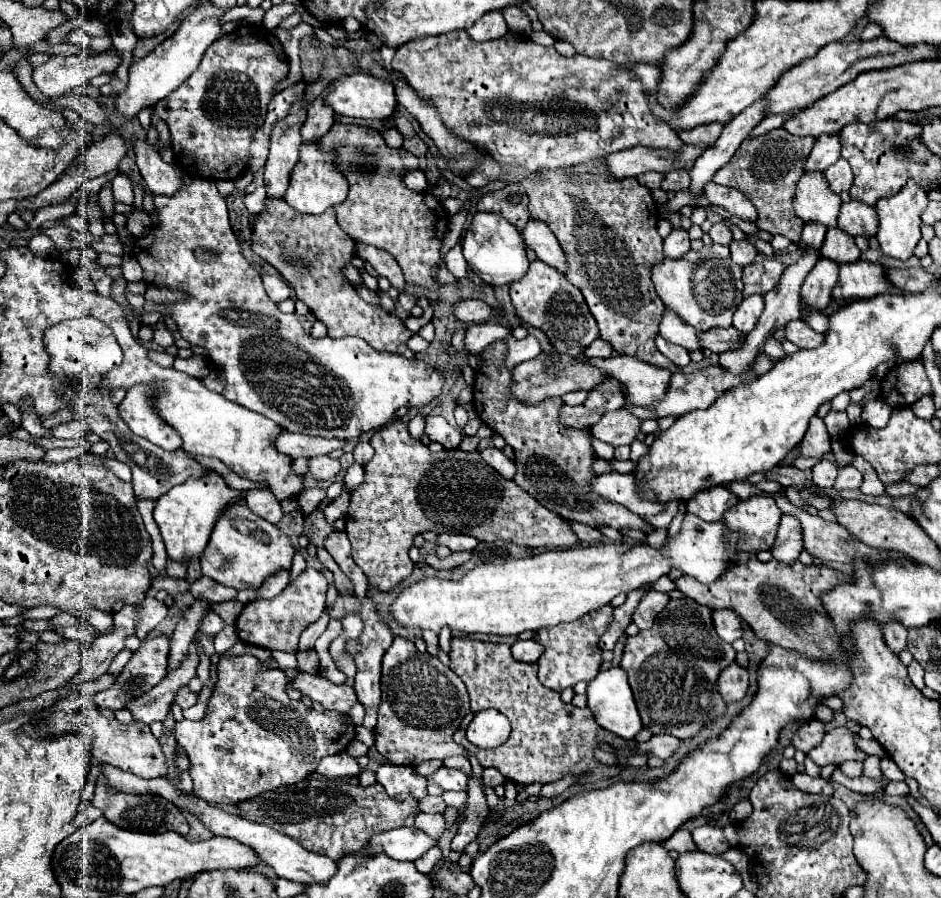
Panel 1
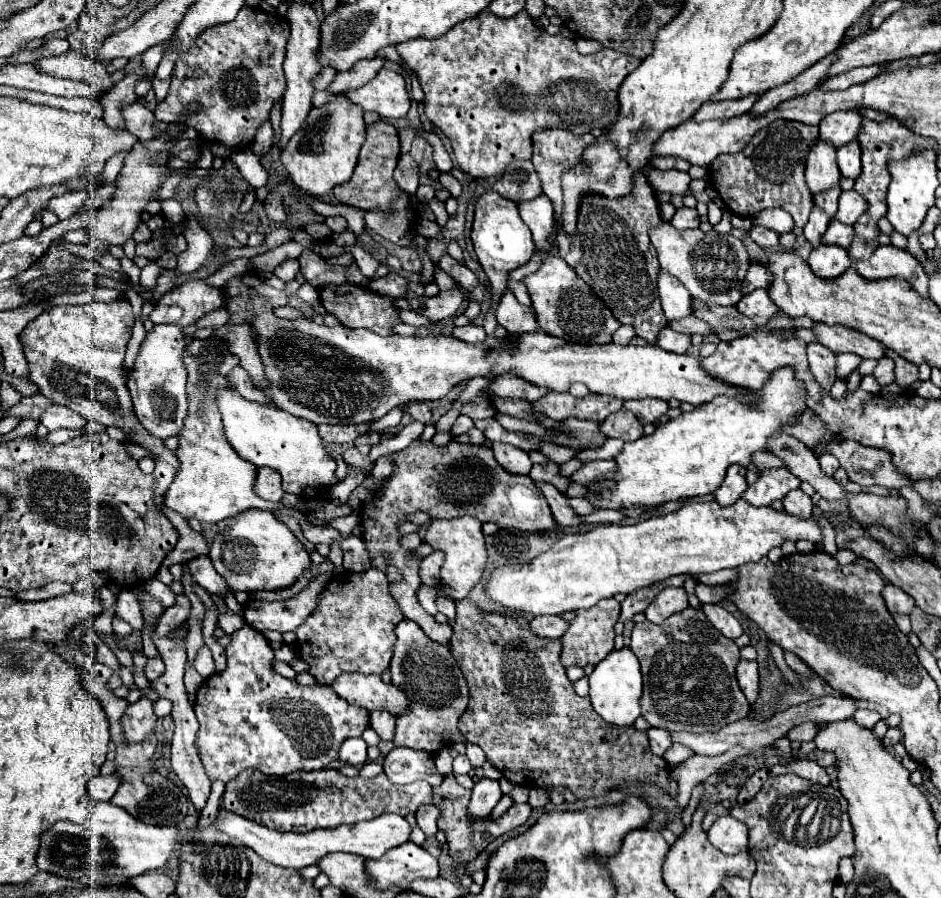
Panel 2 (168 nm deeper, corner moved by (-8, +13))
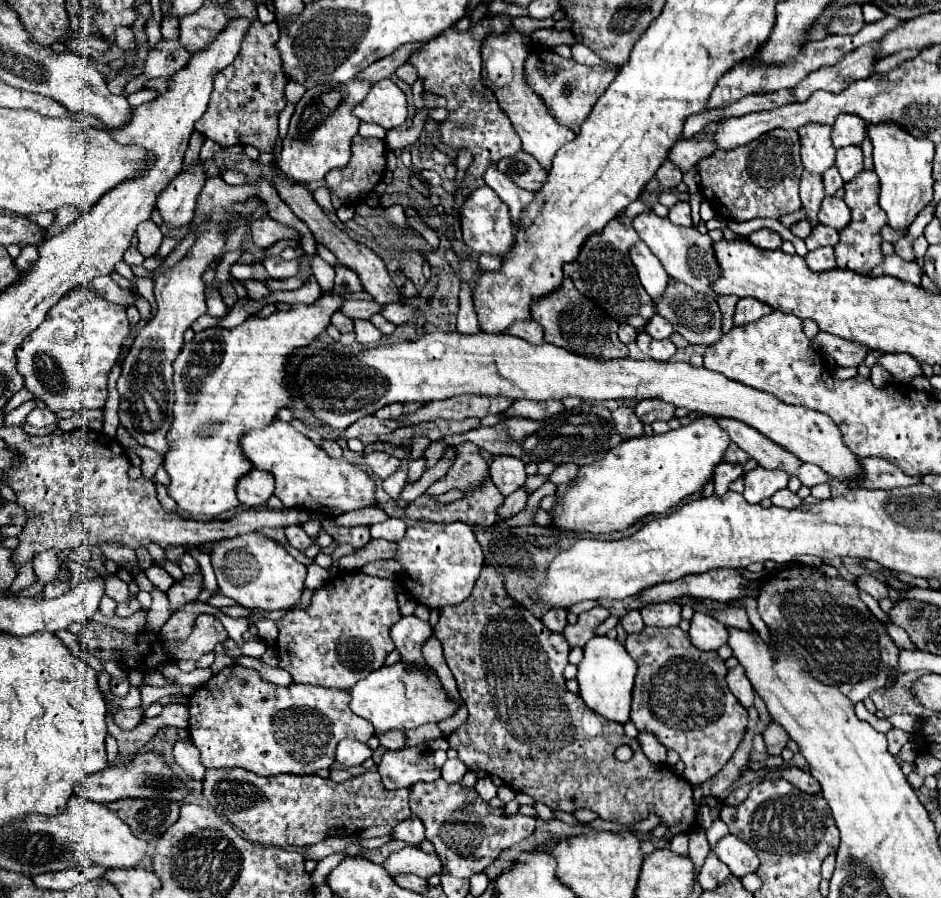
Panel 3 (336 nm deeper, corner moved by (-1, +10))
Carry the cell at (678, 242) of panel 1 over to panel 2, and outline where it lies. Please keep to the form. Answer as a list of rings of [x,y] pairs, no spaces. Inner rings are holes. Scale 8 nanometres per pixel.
[[[677,208],[671,224],[677,230],[689,230],[689,228],[697,228],[699,226],[699,214],[695,208]]]

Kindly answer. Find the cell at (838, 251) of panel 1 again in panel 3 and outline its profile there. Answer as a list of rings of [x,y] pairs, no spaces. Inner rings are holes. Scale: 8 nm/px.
[[[816,225],[812,229],[812,233],[804,239],[806,241],[806,247],[812,251],[812,249],[818,249],[818,247],[824,247],[824,245],[830,245],[834,247],[838,243],[838,231],[836,229],[830,229],[826,225]]]

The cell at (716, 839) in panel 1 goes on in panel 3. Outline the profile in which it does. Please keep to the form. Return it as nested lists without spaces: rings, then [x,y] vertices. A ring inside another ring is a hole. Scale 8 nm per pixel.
[[[726,835],[724,839],[720,839],[714,851],[736,877],[744,877],[748,873],[758,871],[758,857],[754,849],[750,849],[750,845],[746,845],[744,841],[740,841],[734,835]]]

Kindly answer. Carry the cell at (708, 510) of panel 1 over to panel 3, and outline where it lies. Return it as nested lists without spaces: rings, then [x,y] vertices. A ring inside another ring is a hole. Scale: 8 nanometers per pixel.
[[[720,463],[714,469],[714,485],[716,485],[716,495],[724,495],[728,491],[728,485],[732,481],[736,481],[738,477],[744,475],[744,467],[742,465],[734,465],[734,463]]]

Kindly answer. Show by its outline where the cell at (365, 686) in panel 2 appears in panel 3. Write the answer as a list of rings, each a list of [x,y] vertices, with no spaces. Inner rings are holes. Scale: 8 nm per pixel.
[[[404,661],[394,665],[384,665],[378,671],[370,673],[366,679],[358,681],[352,689],[352,703],[350,709],[358,715],[368,719],[376,735],[382,735],[392,729],[416,729],[426,723],[440,723],[458,711],[458,705],[452,703],[452,697],[444,691],[440,679],[436,677],[434,669],[430,667],[410,667]]]

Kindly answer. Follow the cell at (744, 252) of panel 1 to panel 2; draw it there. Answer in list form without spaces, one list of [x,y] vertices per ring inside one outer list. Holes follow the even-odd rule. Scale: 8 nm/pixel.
[[[753,226],[753,228],[749,230],[749,236],[751,236],[751,240],[753,240],[755,244],[759,244],[759,246],[763,246],[763,248],[767,248],[767,246],[777,246],[777,244],[779,244],[779,234],[773,232],[773,230],[767,230],[767,228],[763,228],[763,226]]]

